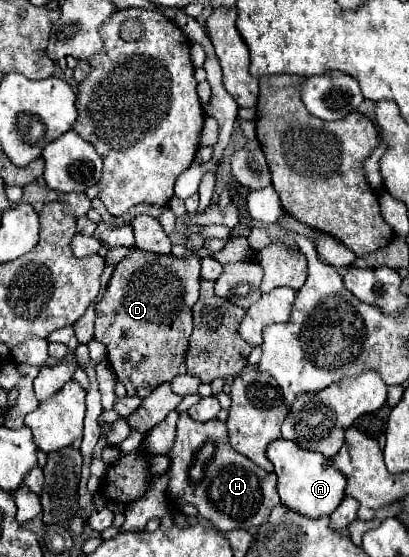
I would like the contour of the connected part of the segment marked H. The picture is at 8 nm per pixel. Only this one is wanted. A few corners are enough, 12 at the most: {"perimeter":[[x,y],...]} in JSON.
{"perimeter":[[183,412],[169,496],[221,532],[259,528],[277,476]]}

